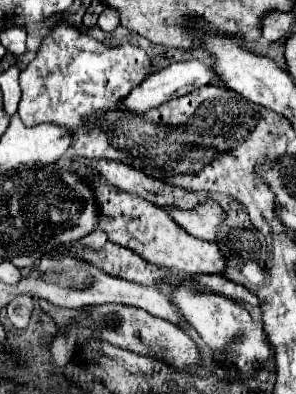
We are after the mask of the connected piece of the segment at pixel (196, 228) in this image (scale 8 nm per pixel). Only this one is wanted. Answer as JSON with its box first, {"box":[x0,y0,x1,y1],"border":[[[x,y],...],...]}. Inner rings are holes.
{"box":[168,199,226,241],"border":[[[208,199],[204,205],[198,205],[192,211],[180,211],[180,209],[168,207],[168,213],[182,229],[186,229],[190,235],[204,241],[216,241],[218,229],[226,219],[226,213],[222,211],[222,207],[212,199]]]}

